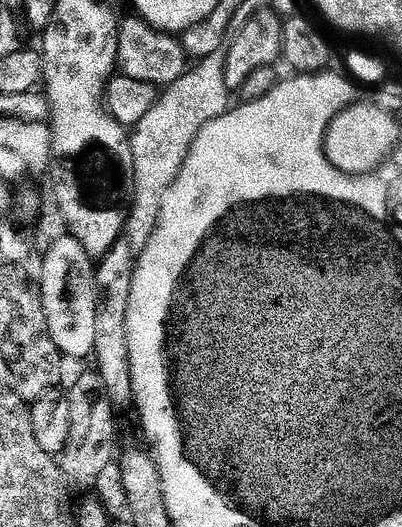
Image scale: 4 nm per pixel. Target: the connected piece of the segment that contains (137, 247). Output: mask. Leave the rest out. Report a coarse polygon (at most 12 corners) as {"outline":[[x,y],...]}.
{"outline":[[224,58],[197,60],[131,130],[123,236],[143,253],[206,123],[230,108]]}

